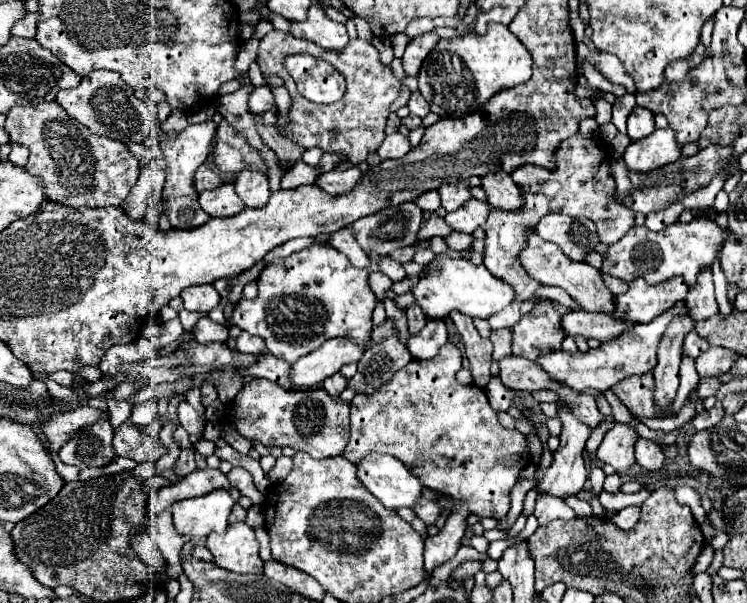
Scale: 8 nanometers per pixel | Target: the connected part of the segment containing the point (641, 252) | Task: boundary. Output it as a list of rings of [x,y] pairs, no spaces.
[[[693,219],[691,223],[677,221],[659,233],[651,233],[645,231],[645,227],[635,225],[625,237],[609,245],[609,251],[603,255],[601,273],[609,273],[623,281],[643,278],[647,283],[663,283],[673,277],[683,277],[687,287],[693,289],[697,285],[697,275],[713,265],[729,237],[731,231],[719,227],[713,219]]]

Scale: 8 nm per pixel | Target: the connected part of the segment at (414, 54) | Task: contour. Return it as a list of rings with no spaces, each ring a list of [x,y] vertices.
[[[423,33],[423,35],[417,35],[413,37],[409,43],[407,43],[407,49],[403,53],[403,67],[405,67],[405,73],[409,75],[417,75],[423,59],[427,57],[427,53],[437,45],[439,41],[439,35],[437,33]]]

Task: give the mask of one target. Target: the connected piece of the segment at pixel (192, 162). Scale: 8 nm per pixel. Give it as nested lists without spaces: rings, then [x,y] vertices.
[[[207,121],[201,125],[189,125],[185,131],[177,133],[177,137],[169,139],[167,135],[161,135],[161,151],[163,159],[167,163],[165,173],[165,185],[163,185],[163,209],[165,215],[171,221],[173,229],[195,229],[205,225],[209,221],[209,215],[199,205],[199,193],[195,191],[195,171],[205,159],[211,155],[215,145],[215,123]]]

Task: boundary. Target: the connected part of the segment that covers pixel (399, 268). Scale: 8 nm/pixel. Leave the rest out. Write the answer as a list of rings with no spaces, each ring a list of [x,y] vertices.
[[[381,259],[379,267],[381,267],[381,273],[385,273],[391,281],[401,281],[401,279],[405,279],[405,277],[407,277],[407,273],[405,273],[403,265],[401,265],[401,263],[397,263],[397,261]]]

